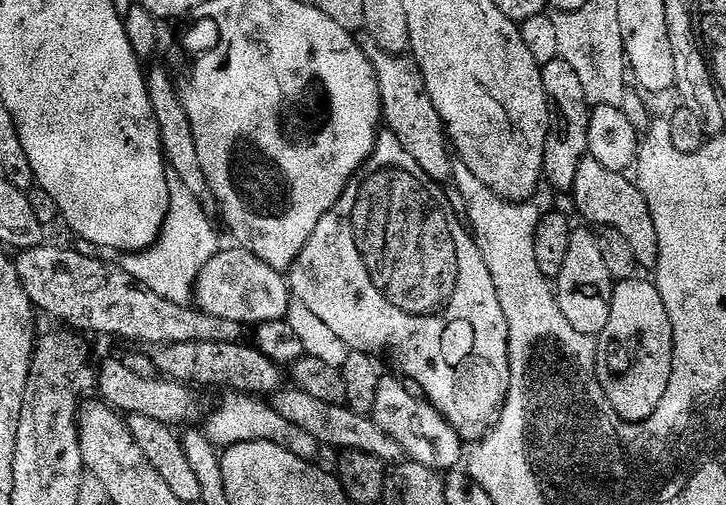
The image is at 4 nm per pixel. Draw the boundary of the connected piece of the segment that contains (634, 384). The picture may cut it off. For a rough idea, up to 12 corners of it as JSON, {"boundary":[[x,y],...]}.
{"boundary":[[621,280],[598,340],[600,385],[642,424],[676,359],[662,294]]}

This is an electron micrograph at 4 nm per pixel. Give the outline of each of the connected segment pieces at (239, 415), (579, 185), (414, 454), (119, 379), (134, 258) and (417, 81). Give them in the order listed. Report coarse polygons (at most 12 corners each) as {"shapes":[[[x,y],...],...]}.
{"shapes":[[[228,394],[208,420],[217,449],[267,440],[312,458],[314,437],[271,403]],[[586,158],[570,193],[601,229],[624,234],[641,269],[658,262],[648,197]],[[385,375],[371,420],[411,463],[455,469],[460,433]],[[123,359],[98,368],[103,403],[128,416],[196,426],[195,391],[138,378]],[[169,179],[159,239],[127,253],[137,284],[188,306],[222,251],[198,198]],[[407,55],[374,63],[387,131],[441,186],[454,152]]]}

